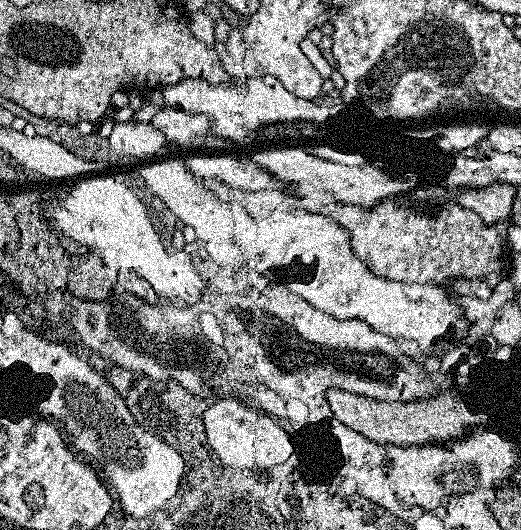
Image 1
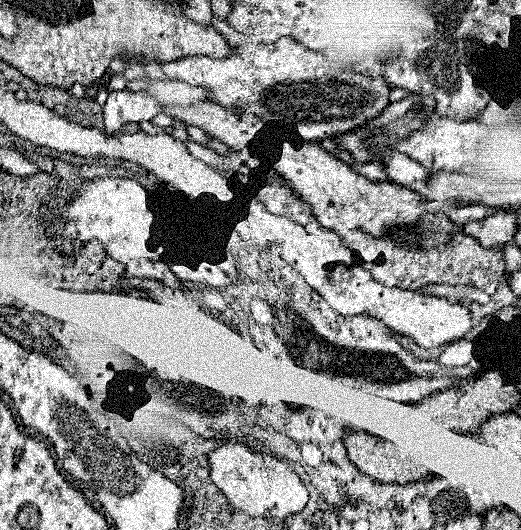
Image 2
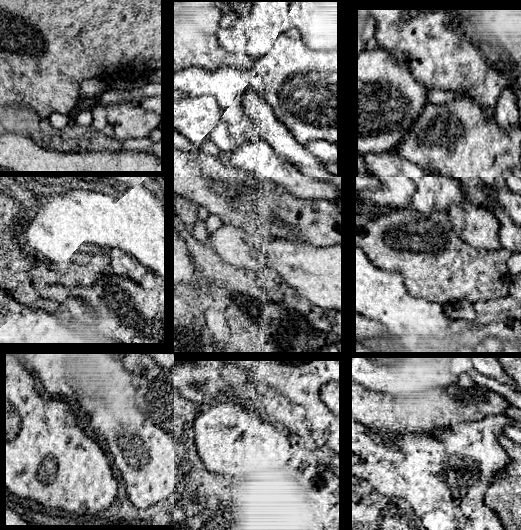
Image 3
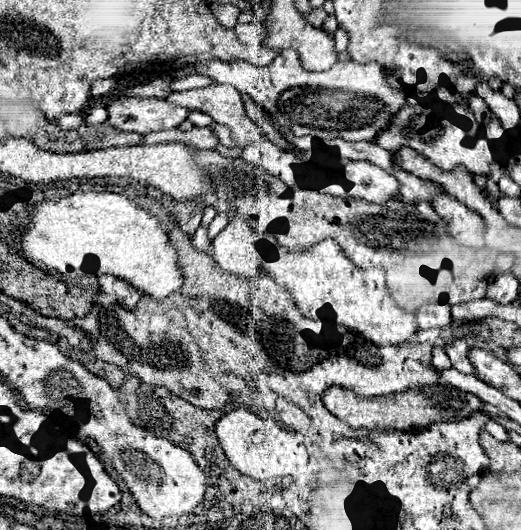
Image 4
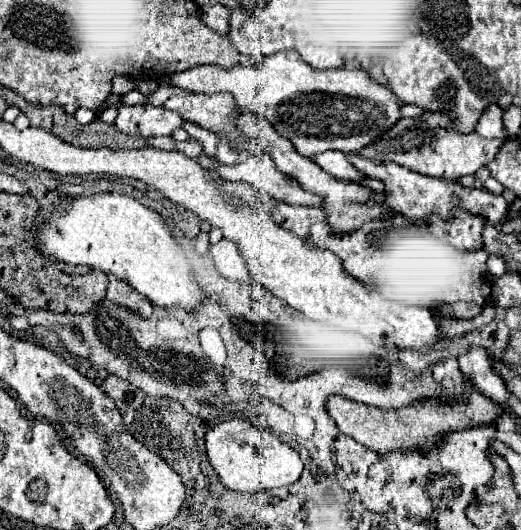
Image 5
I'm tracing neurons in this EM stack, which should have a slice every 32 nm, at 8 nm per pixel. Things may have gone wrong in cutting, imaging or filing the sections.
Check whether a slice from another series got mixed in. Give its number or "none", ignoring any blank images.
none

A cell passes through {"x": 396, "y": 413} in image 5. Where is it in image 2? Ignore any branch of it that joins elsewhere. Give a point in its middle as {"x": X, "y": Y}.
{"x": 462, "y": 406}

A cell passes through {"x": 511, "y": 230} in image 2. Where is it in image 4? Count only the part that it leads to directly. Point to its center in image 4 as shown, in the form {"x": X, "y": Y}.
{"x": 466, "y": 225}

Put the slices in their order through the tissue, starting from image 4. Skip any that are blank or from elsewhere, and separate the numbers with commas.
4, 3, 5, 1, 2

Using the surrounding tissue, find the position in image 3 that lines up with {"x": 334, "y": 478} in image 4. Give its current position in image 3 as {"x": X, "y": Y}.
{"x": 321, "y": 471}

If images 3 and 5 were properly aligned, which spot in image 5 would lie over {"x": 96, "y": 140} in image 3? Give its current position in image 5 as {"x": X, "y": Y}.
{"x": 120, "y": 134}

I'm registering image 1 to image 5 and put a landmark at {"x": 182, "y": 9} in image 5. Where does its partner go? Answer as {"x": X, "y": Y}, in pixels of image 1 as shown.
{"x": 174, "y": 15}

